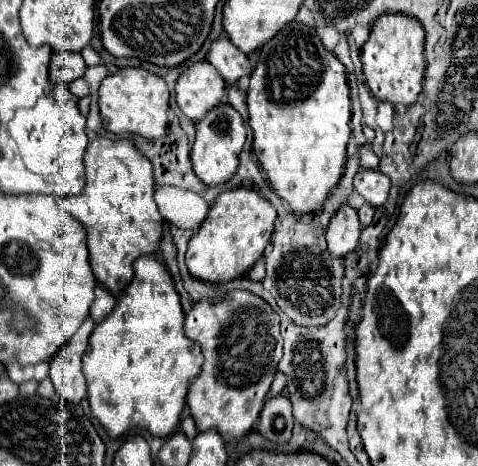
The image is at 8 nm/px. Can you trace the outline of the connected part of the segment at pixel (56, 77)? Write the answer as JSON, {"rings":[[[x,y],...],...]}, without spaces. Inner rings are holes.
{"rings":[[[55,52],[51,56],[51,66],[49,66],[49,74],[53,82],[73,82],[77,78],[81,78],[87,70],[85,60],[81,58],[81,54],[75,52]]]}

